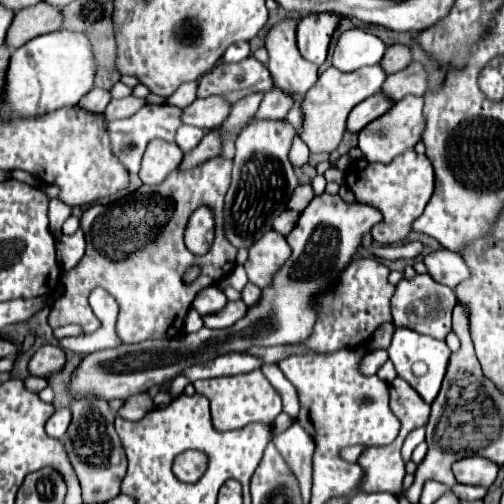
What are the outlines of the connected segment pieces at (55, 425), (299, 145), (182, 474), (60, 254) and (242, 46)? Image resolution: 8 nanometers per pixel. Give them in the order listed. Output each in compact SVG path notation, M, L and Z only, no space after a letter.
M59 408L53 412L53 416L47 420L47 434L53 438L61 438L67 432L67 426L71 422L71 410Z
M295 136L293 148L291 148L291 152L289 152L289 162L291 162L295 168L299 168L299 166L307 164L307 158L309 158L309 148L307 148L307 144L305 144L299 136Z
M185 450L175 458L173 464L175 476L185 482L197 482L203 476L205 468L207 468L205 452L197 452L197 450Z
M81 230L71 236L61 236L57 242L57 260L63 270L71 270L85 254L86 240Z
M239 42L239 44L233 44L225 50L223 54L223 60L225 62L241 62L243 58L247 58L251 54L249 50L249 42Z

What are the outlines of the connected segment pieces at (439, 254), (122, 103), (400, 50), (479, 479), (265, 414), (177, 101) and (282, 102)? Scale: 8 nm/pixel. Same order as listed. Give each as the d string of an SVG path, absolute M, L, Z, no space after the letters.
M437 250L423 258L423 264L427 266L429 276L437 280L439 284L445 284L449 288L455 288L461 280L469 278L469 270L461 256L449 250Z
M127 96L127 98L119 98L119 100L111 100L103 112L105 120L117 120L117 118L129 118L133 116L141 104L145 104L143 98L135 98L135 96Z
M401 44L389 46L379 64L381 64L381 68L385 68L385 74L395 74L411 64L411 52L407 46L401 46Z
M471 456L471 458L463 458L459 462L455 462L453 466L453 474L458 483L471 486L485 486L489 488L495 478L497 478L497 464L487 460L487 458L479 458L479 456Z
M261 370L239 374L239 376L225 376L225 378L211 378L211 380L197 380L195 384L197 394L207 396L211 404L213 424L219 432L243 428L249 422L265 422L273 424L273 420L281 414L281 396L269 384Z
M185 82L185 84L181 84L179 92L175 92L173 96L167 98L167 102L183 109L197 98L195 96L195 90L197 90L197 82Z
M273 88L265 94L259 112L255 114L255 118L269 118L269 120L281 120L287 116L289 108L293 108L293 96L285 96L285 92L281 92L281 88Z

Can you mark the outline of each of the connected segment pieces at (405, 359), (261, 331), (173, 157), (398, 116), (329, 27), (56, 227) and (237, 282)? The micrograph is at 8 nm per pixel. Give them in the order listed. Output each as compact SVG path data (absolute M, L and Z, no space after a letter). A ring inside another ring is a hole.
M395 328L393 342L387 352L389 352L391 362L395 364L397 374L403 380L407 380L425 402L431 404L435 400L435 396L439 394L441 382L445 376L445 368L449 366L449 356L451 356L449 346L443 340L435 340L431 336L417 334L415 330L409 330L409 328Z
M321 194L309 202L309 206L299 214L295 228L285 236L291 246L289 262L285 262L273 276L273 284L261 290L261 298L255 306L249 306L245 318L237 320L231 328L183 334L177 338L145 340L139 344L121 344L113 350L99 350L79 364L71 382L71 396L101 396L105 400L121 398L127 400L133 394L147 392L165 380L175 380L189 364L203 364L221 354L247 352L253 346L277 346L277 344L297 344L309 338L313 324L317 322L317 312L313 312L313 296L325 292L337 276L349 266L353 254L363 242L363 236L373 224L381 220L381 214L365 204L343 202L337 194ZM309 240L309 254L307 254Z
M151 140L143 156L139 178L143 180L143 184L161 184L173 170L177 170L181 160L183 152L175 142Z
M405 96L403 100L395 102L389 112L385 112L381 118L369 122L361 132L359 132L359 150L365 160L369 162L381 162L389 164L395 156L403 154L405 150L411 150L419 140L425 130L425 120L423 120L423 98L419 96Z
M317 12L317 14L307 14L301 18L297 26L297 44L309 62L321 66L327 58L329 42L333 38L333 32L337 30L341 22L341 14L337 12Z
M57 198L49 202L49 224L55 236L61 236L61 224L67 220L67 214L71 214L71 208L67 204L61 204Z
M235 266L235 270L233 270L227 278L223 278L223 282L221 282L221 286L219 286L219 288L223 288L225 284L233 286L235 290L243 290L243 286L247 284L247 274L245 274L245 268L243 268L243 266Z

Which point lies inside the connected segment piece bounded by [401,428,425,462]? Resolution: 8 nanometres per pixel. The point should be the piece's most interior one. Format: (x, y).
(416, 437)

